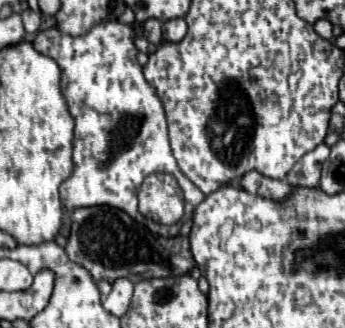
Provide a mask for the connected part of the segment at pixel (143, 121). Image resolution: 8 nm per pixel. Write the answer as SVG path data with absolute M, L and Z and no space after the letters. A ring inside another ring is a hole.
M104 21L92 31L88 31L82 37L70 37L58 31L56 27L40 31L36 39L32 41L34 49L52 57L60 71L62 71L62 95L66 97L68 109L74 117L74 171L72 175L60 185L60 201L68 211L74 211L78 207L94 207L94 205L110 205L116 209L126 211L132 215L132 219L144 223L152 233L160 237L176 237L182 223L186 223L192 217L194 207L204 199L204 193L180 171L176 165L176 159L172 155L170 143L168 143L168 131L166 131L166 119L160 99L156 97L154 89L146 83L142 75L142 67L136 61L138 49L134 47L134 29L130 25L122 25L118 21ZM150 173L170 173L176 177L180 189L184 191L184 217L176 225L160 225L146 217L140 217L136 211L136 195L140 189L140 183Z

